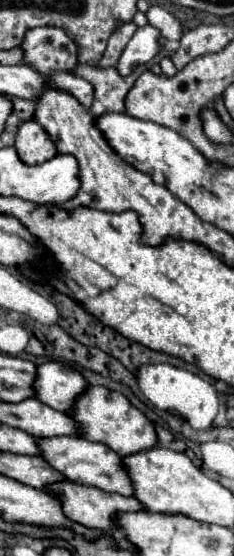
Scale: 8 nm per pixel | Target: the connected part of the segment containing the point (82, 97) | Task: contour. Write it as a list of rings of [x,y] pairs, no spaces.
[[[59,73],[57,75],[57,87],[73,93],[73,97],[77,97],[77,101],[81,101],[81,105],[91,107],[95,89],[93,89],[93,85],[89,81],[81,79],[77,75],[71,75],[71,73]]]

